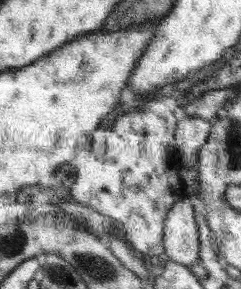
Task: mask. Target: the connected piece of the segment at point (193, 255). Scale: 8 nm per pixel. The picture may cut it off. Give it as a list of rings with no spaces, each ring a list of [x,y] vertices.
[[[188,196],[177,200],[171,207],[163,228],[164,257],[189,267],[199,260],[199,230],[195,220],[193,209],[194,202]]]

